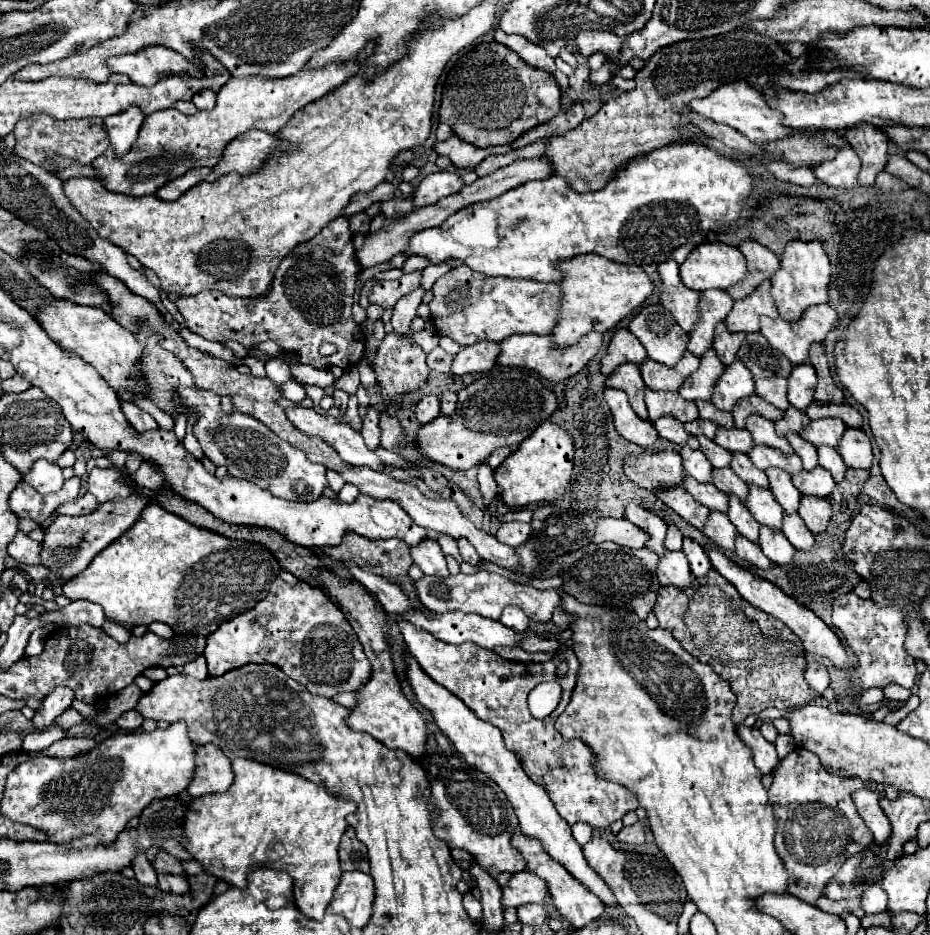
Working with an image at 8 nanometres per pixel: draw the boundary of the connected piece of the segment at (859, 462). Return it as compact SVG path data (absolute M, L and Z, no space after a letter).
M846 428L846 432L840 438L838 452L848 468L854 470L868 470L872 464L872 444L870 438L856 428Z

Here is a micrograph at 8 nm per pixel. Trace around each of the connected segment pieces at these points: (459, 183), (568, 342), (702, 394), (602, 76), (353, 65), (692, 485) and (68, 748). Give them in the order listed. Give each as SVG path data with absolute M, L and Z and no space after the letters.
M446 170L434 172L420 182L420 186L414 192L412 202L414 206L430 206L450 194L460 192L464 186L466 186L464 180L454 172L446 172Z
M582 254L560 264L564 274L560 318L552 330L552 340L558 346L574 346L584 334L596 330L606 332L614 328L628 314L638 310L654 292L654 282L640 266L610 262L598 254Z
M710 348L710 352L706 352L700 358L700 368L698 372L694 372L692 376L688 376L688 380L682 384L682 388L678 390L678 394L686 400L710 400L712 398L712 390L716 380L722 376L724 372L724 364L718 360L716 352Z
M604 64L600 70L594 70L594 72L590 72L590 82L592 84L604 84L604 82L608 82L612 78L612 74L610 74L610 68Z
M368 40L368 44L358 52L356 60L346 62L330 62L322 68L300 70L290 78L282 80L264 80L264 76L244 76L230 78L218 92L218 104L214 110L200 110L194 116L184 116L176 108L154 112L146 116L138 140L132 150L118 158L114 152L106 150L98 160L94 160L94 168L104 178L104 186L110 192L122 192L130 196L146 196L154 194L158 188L168 184L170 180L186 174L192 168L208 166L214 168L224 154L224 148L242 132L258 128L270 134L276 134L280 128L288 124L288 120L302 110L306 104L322 98L326 92L334 90L350 76L354 76L362 62L374 52L376 42Z
M686 476L684 484L682 484L696 502L704 504L710 510L718 510L718 512L728 512L728 496L724 492L720 492L718 488L714 488L714 484L700 484L694 478Z
M62 738L58 742L54 742L50 748L42 750L40 754L46 756L56 756L56 758L70 758L70 756L78 756L82 752L92 752L96 748L96 740L94 738Z

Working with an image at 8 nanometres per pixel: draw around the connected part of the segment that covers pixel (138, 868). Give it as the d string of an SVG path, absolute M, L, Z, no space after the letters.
M140 854L140 856L134 860L132 870L134 870L136 880L138 880L140 884L144 884L144 886L154 886L154 888L158 886L156 870L152 868L152 864L146 860L146 856L144 856L144 854Z

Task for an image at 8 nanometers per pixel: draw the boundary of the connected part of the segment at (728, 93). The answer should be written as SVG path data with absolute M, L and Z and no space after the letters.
M738 80L738 82L732 82L732 84L724 84L724 86L716 88L710 96L700 98L700 100L692 100L690 106L692 106L694 112L698 112L698 114L702 114L706 118L712 118L714 122L728 124L734 130L742 132L752 142L762 144L762 146L770 144L770 142L776 142L776 140L782 140L782 138L788 138L788 136L794 136L794 134L808 134L806 130L786 128L782 124L782 112L770 108L766 104L764 96L756 88L750 88L750 84L746 84L744 80Z

